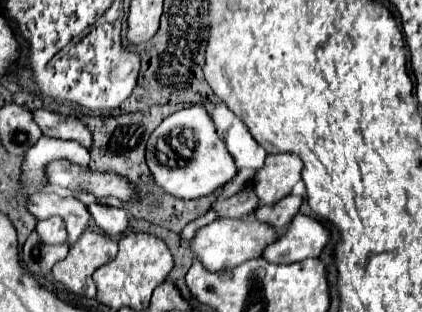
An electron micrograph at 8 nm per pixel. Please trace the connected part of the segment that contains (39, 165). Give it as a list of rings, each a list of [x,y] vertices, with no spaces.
[[[42,136],[24,156],[24,166],[22,166],[22,182],[27,188],[45,187],[48,182],[44,170],[52,160],[70,160],[74,164],[86,167],[90,162],[89,149],[80,146],[78,142],[72,140],[58,140],[58,138],[48,138]]]

